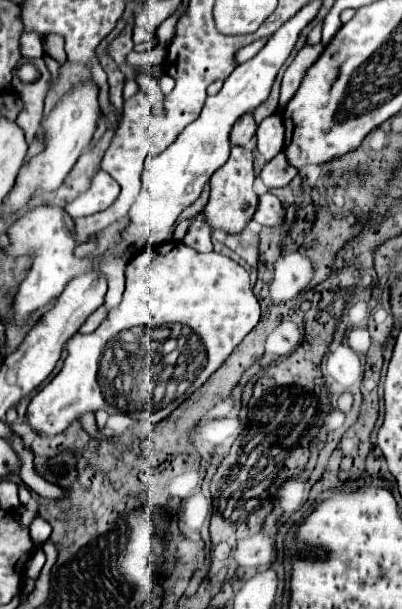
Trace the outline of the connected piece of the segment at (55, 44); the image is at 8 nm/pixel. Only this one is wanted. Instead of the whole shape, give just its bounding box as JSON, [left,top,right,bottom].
[43,35,67,65]

